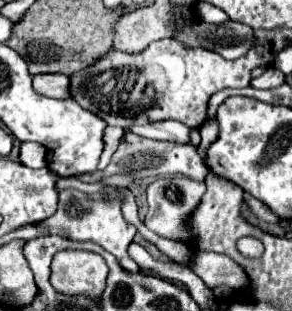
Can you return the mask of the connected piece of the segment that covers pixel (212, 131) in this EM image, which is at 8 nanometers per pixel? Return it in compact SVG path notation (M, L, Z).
M216 119L206 121L206 123L200 127L200 137L202 137L202 143L200 143L200 147L198 147L198 153L200 153L200 155L204 157L204 161L206 161L206 153L208 153L210 145L212 145L212 141L218 139L218 121L216 121Z

